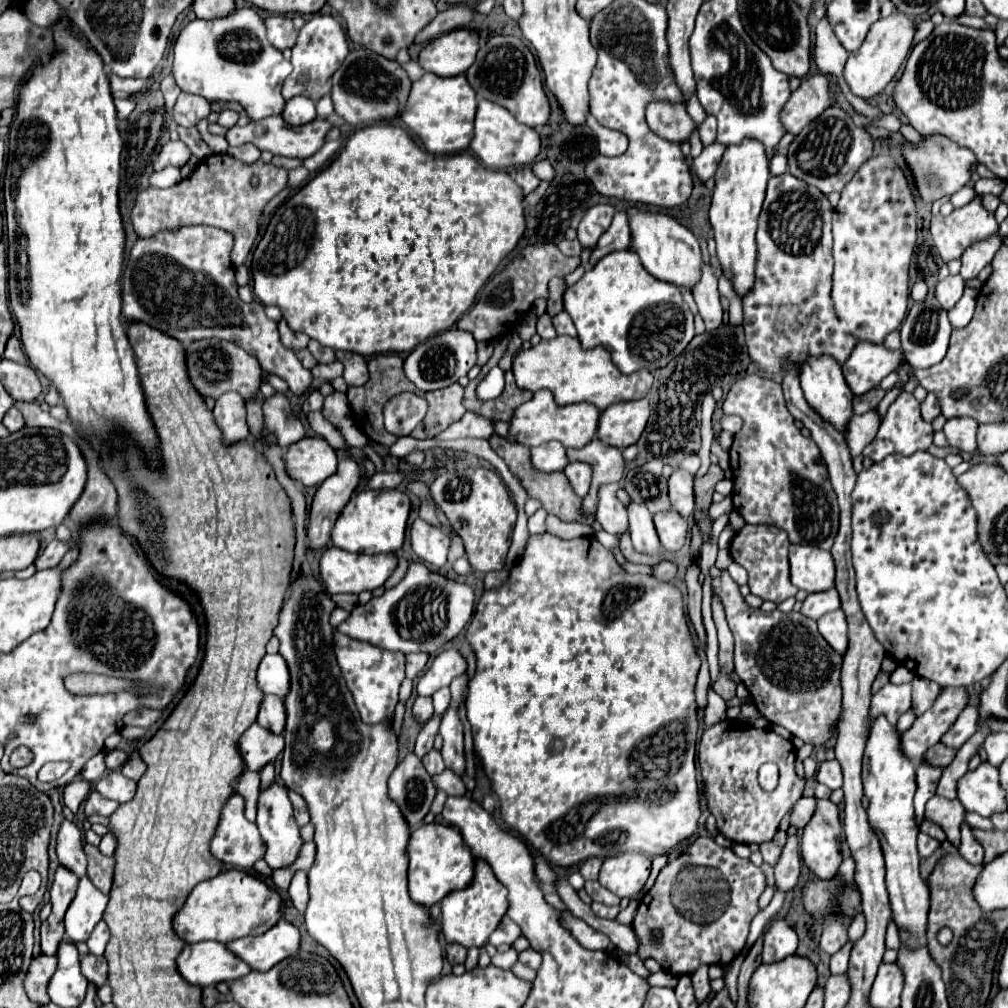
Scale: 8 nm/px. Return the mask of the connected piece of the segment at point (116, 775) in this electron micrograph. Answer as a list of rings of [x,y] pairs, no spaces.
[[[107,771],[107,773],[99,779],[99,783],[95,785],[95,789],[97,789],[101,795],[105,795],[105,797],[109,797],[109,799],[115,799],[115,801],[119,801],[119,803],[125,803],[125,801],[133,799],[135,787],[137,787],[137,783],[131,781],[131,779],[127,779],[127,777],[121,775],[119,771]]]

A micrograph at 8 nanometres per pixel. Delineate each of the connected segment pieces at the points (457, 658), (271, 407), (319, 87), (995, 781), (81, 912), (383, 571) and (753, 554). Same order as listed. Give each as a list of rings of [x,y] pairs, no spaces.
[[[447,649],[441,651],[429,669],[421,675],[417,683],[417,693],[419,695],[433,695],[441,687],[447,687],[455,677],[463,675],[467,669],[467,661],[461,657],[457,649]]]
[[[275,393],[273,397],[265,399],[263,415],[265,415],[265,427],[277,435],[279,447],[289,447],[291,443],[297,443],[303,437],[307,437],[303,423],[293,415],[291,403],[283,393]]]
[[[315,15],[311,17],[303,29],[299,31],[297,43],[293,47],[293,55],[291,55],[291,65],[293,65],[293,73],[285,79],[283,83],[283,97],[289,101],[295,95],[305,95],[311,97],[311,71],[313,71],[313,101],[319,101],[323,95],[327,95],[331,91],[331,75],[341,67],[341,63],[345,61],[349,49],[347,49],[347,39],[345,33],[341,29],[341,25],[331,17],[331,15]]]
[[[981,761],[975,771],[967,771],[957,781],[957,797],[967,811],[973,811],[981,817],[1007,811],[997,767],[993,767],[989,761]]]
[[[87,877],[79,881],[77,895],[67,909],[65,929],[71,941],[87,941],[93,927],[103,919],[107,895],[101,893]]]
[[[331,547],[323,553],[321,557],[321,577],[325,589],[335,595],[335,593],[355,593],[359,595],[361,591],[373,591],[377,587],[383,587],[383,583],[391,577],[391,573],[397,567],[397,557],[393,553],[379,553],[379,555],[357,555],[349,551],[341,551],[337,547]]]
[[[745,525],[741,531],[735,533],[731,541],[731,557],[735,563],[747,569],[749,573],[749,589],[753,595],[781,603],[787,597],[793,597],[797,593],[797,587],[789,581],[789,561],[787,561],[787,549],[789,549],[789,537],[785,531],[781,531],[775,525]]]

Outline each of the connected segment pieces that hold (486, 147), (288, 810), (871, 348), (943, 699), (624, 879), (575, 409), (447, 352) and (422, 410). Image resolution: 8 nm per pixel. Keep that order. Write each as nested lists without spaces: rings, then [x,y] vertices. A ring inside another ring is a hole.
[[[479,101],[477,117],[475,117],[475,137],[473,137],[473,145],[469,149],[489,169],[521,167],[521,165],[529,165],[537,159],[537,155],[541,151],[541,137],[535,129],[517,123],[513,119],[513,115],[509,115],[509,111],[505,111],[505,107],[497,107],[495,103]]]
[[[273,783],[269,789],[265,789],[259,795],[259,801],[257,801],[257,827],[259,827],[259,833],[265,841],[265,845],[267,845],[265,861],[269,863],[269,867],[277,869],[277,867],[291,865],[295,861],[297,851],[303,845],[303,841],[299,837],[299,827],[293,819],[293,807],[291,807],[291,801],[287,797],[285,787]]]
[[[857,343],[849,359],[843,363],[843,375],[853,395],[865,395],[879,387],[881,379],[887,377],[901,365],[901,353],[889,351],[883,345]]]
[[[947,687],[941,689],[935,705],[915,719],[915,723],[899,733],[901,737],[901,751],[909,761],[917,761],[925,755],[929,747],[939,743],[941,735],[951,727],[953,719],[961,713],[967,705],[967,693],[963,687]]]
[[[621,853],[603,861],[599,883],[619,897],[631,897],[643,889],[651,871],[651,859],[641,853]]]
[[[541,389],[533,395],[533,399],[529,399],[527,403],[523,403],[515,409],[509,439],[523,443],[527,447],[537,447],[537,445],[553,441],[553,439],[561,441],[565,447],[583,447],[595,437],[597,427],[599,427],[599,415],[601,415],[601,411],[589,403],[561,407],[555,403],[553,393],[549,389]]]
[[[451,327],[435,337],[429,337],[425,343],[417,345],[409,357],[405,359],[405,375],[409,381],[415,383],[421,391],[435,391],[449,387],[457,383],[463,375],[469,373],[469,369],[475,365],[477,353],[475,353],[475,337],[469,331],[461,331],[457,327]]]
[[[399,393],[391,397],[383,407],[385,429],[397,437],[409,435],[425,417],[427,401],[415,393]]]

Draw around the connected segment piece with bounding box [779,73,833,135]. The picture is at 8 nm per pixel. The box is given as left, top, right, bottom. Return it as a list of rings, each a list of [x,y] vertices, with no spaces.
[[[813,75],[801,81],[799,89],[795,89],[781,109],[781,123],[787,133],[797,135],[807,123],[811,123],[821,111],[831,105],[831,91],[829,91],[829,77],[827,75]]]

